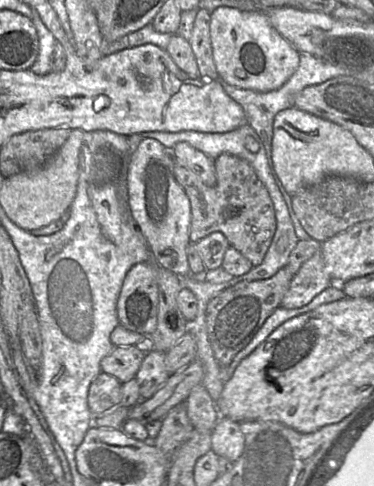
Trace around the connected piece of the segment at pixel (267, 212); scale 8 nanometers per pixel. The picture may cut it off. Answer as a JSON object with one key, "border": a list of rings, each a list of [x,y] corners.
{"border":[[[221,154],[213,160],[213,163],[216,173],[216,184],[209,187],[193,172],[174,159],[173,172],[175,179],[183,188],[190,202],[190,243],[195,244],[214,232],[220,232],[226,237],[230,246],[238,250],[253,266],[257,266],[263,261],[276,231],[276,217],[273,202],[266,187],[257,177],[251,164],[246,160],[230,154]]]}

